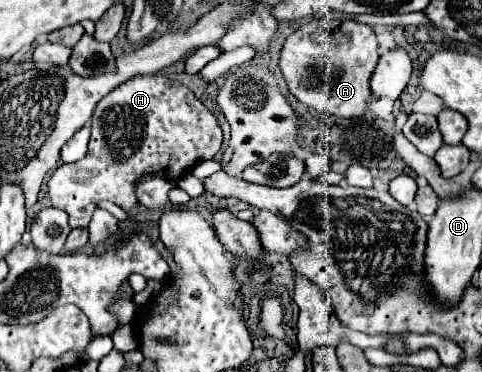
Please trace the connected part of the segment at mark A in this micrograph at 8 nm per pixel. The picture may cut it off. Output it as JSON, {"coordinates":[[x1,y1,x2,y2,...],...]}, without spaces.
{"coordinates":[[310,20,306,24,300,24,296,32,292,32,280,52,280,68,284,74,284,80,288,82,290,92,304,102,310,108,316,108,322,114,332,114,338,118,356,118,364,116,368,110,368,104,372,100,370,92,370,76,378,64,378,42,376,34,368,24,358,24,352,20]]}

